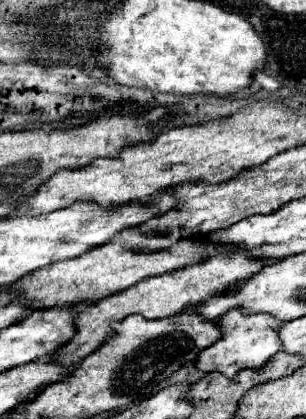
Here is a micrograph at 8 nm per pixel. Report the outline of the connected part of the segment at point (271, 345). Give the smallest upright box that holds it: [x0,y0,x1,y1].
[197,308,283,376]

